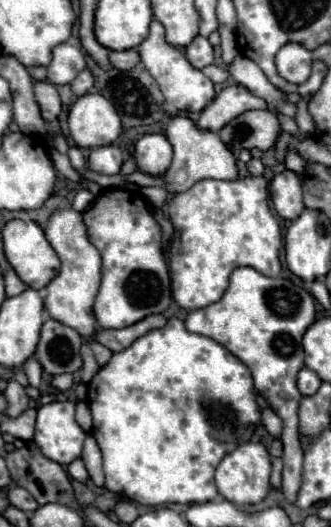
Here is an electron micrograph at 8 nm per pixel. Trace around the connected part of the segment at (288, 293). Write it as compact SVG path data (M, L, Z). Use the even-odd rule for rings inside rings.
M237 268L231 274L229 288L223 298L211 306L191 310L185 318L189 332L207 336L235 354L253 374L255 390L283 418L283 482L281 492L289 504L295 504L303 480L303 450L299 446L297 408L301 392L297 390L297 374L303 364L301 338L315 322L315 300L311 294L285 278L267 278L255 268Z

